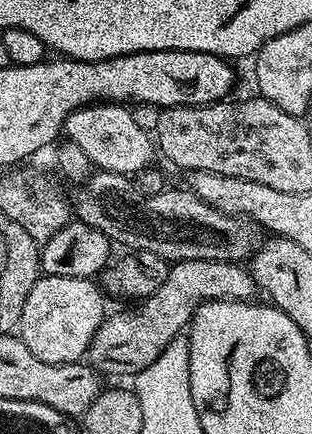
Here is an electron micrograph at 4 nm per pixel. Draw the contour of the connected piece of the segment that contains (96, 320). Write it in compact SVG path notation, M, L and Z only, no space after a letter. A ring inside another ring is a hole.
M42 274L31 293L27 293L19 324L19 337L27 349L39 357L39 361L78 362L86 354L89 342L107 315L104 298L106 296L93 279Z

